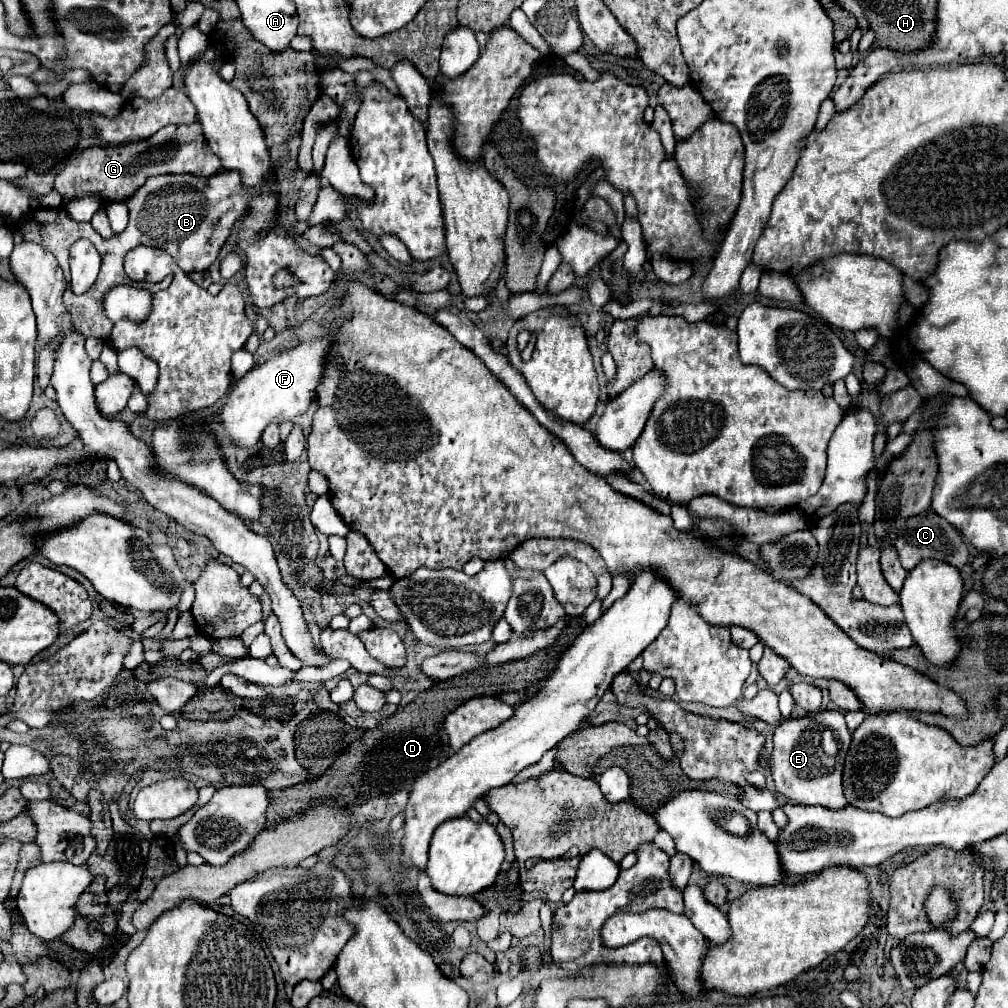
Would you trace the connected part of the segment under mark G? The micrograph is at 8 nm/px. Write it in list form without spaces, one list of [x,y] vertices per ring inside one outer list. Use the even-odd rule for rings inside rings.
[[[170,125],[164,127],[158,135],[160,139],[154,143],[154,135],[142,141],[130,141],[122,147],[88,147],[84,149],[72,163],[56,177],[54,189],[64,199],[76,199],[84,195],[100,195],[108,203],[124,201],[132,197],[138,187],[152,175],[166,175],[166,173],[190,173],[190,175],[216,175],[220,173],[222,165],[220,159],[208,149],[204,135],[200,133],[198,125]]]

